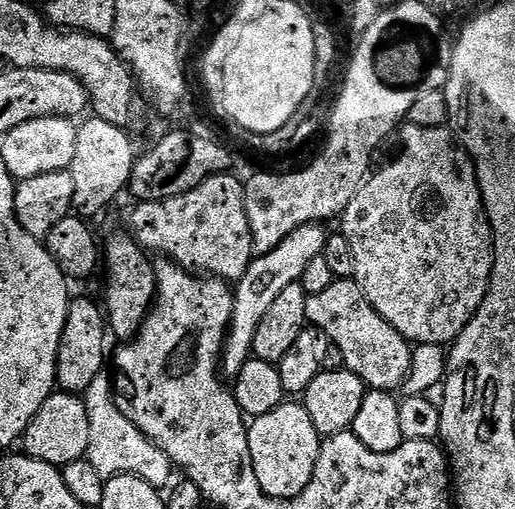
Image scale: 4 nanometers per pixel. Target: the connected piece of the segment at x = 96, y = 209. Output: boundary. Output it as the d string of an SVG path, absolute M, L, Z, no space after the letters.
M97 115L91 121L81 122L76 141L76 159L72 159L68 172L72 175L74 209L79 214L102 213L121 193L127 192L136 156L136 148L121 125L113 125Z

